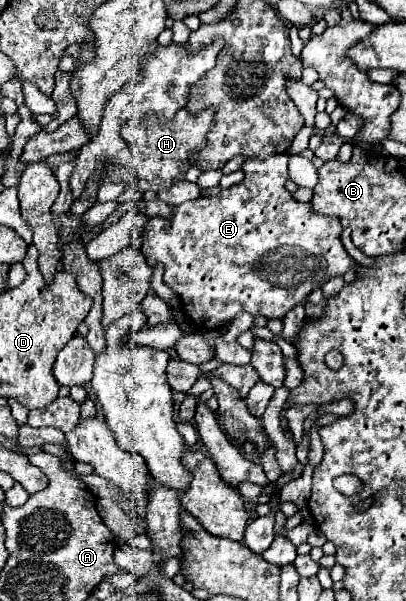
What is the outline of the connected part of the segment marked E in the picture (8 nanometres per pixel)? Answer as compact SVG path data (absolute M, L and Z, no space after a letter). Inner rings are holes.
M283 154L283 156L269 156L269 158L247 158L247 162L243 164L243 172L245 172L245 180L241 184L235 184L227 190L221 190L217 196L199 196L195 200L189 200L189 202L183 202L183 204L177 204L171 208L171 216L169 218L159 218L159 216L153 216L147 220L147 224L137 230L137 234L141 236L143 240L143 246L141 246L141 252L145 254L145 258L151 258L151 260L159 260L163 262L165 266L165 274L163 274L163 282L179 294L181 302L183 302L183 310L185 314L189 316L189 320L199 328L199 330L213 330L213 328L223 328L225 324L229 324L235 314L247 310L249 314L253 316L259 316L263 314L265 318L283 318L293 306L301 304L315 288L321 288L329 278L333 276L339 276L339 274L345 274L347 268L359 268L351 258L349 254L345 252L341 240L339 240L339 234L343 230L339 218L329 218L329 216L315 216L311 212L311 206L309 204L301 204L297 200L293 200L293 194L285 190L285 182L287 182L287 160L289 156Z

